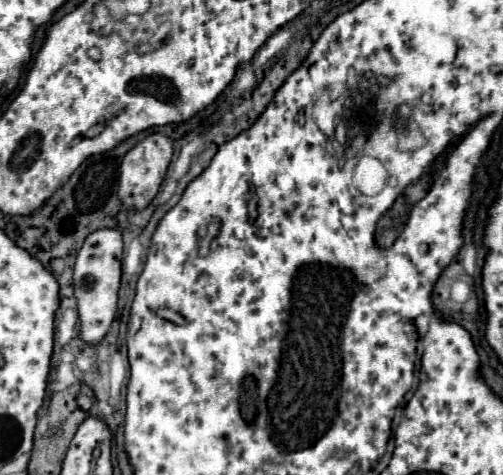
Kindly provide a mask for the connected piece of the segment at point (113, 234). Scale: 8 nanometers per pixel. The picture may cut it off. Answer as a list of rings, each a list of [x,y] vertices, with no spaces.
[[[96,229],[86,237],[78,251],[74,265],[74,295],[78,299],[78,313],[82,319],[82,339],[86,343],[98,343],[116,313],[118,287],[120,287],[120,259],[122,259],[122,231],[120,229]]]

